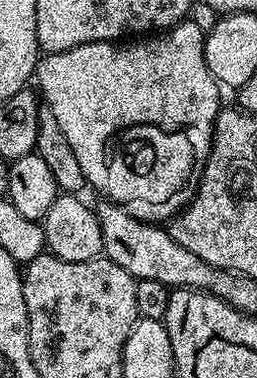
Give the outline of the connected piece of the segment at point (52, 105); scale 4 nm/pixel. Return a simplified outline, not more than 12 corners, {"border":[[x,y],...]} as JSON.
{"border":[[191,21],[44,53],[87,186],[135,219],[191,202],[221,86]]}

